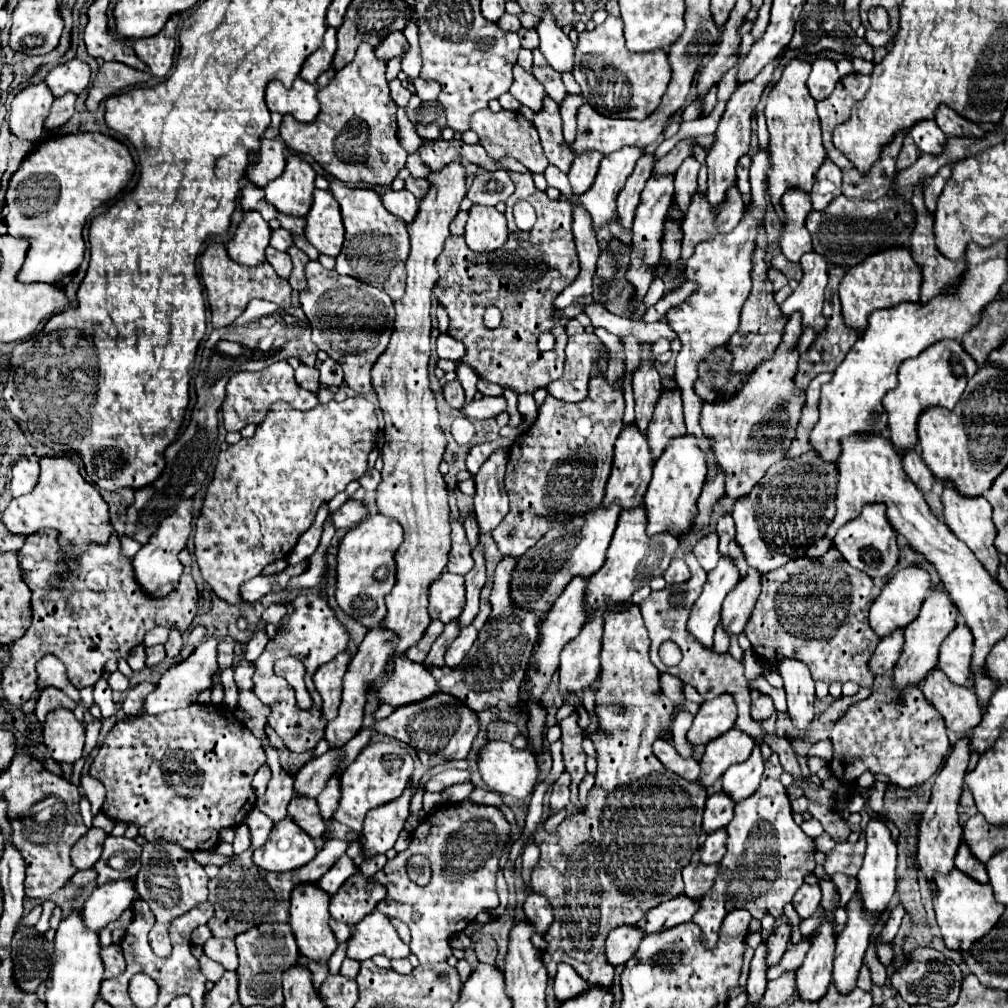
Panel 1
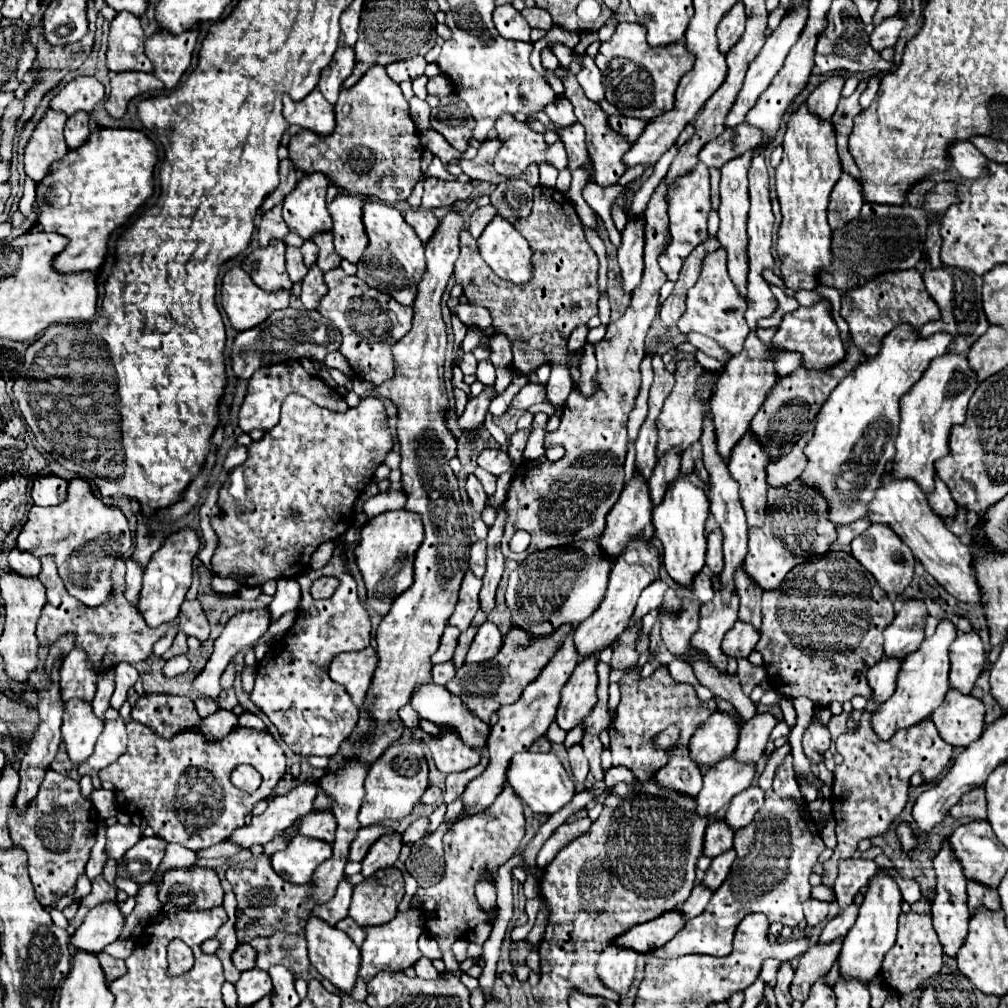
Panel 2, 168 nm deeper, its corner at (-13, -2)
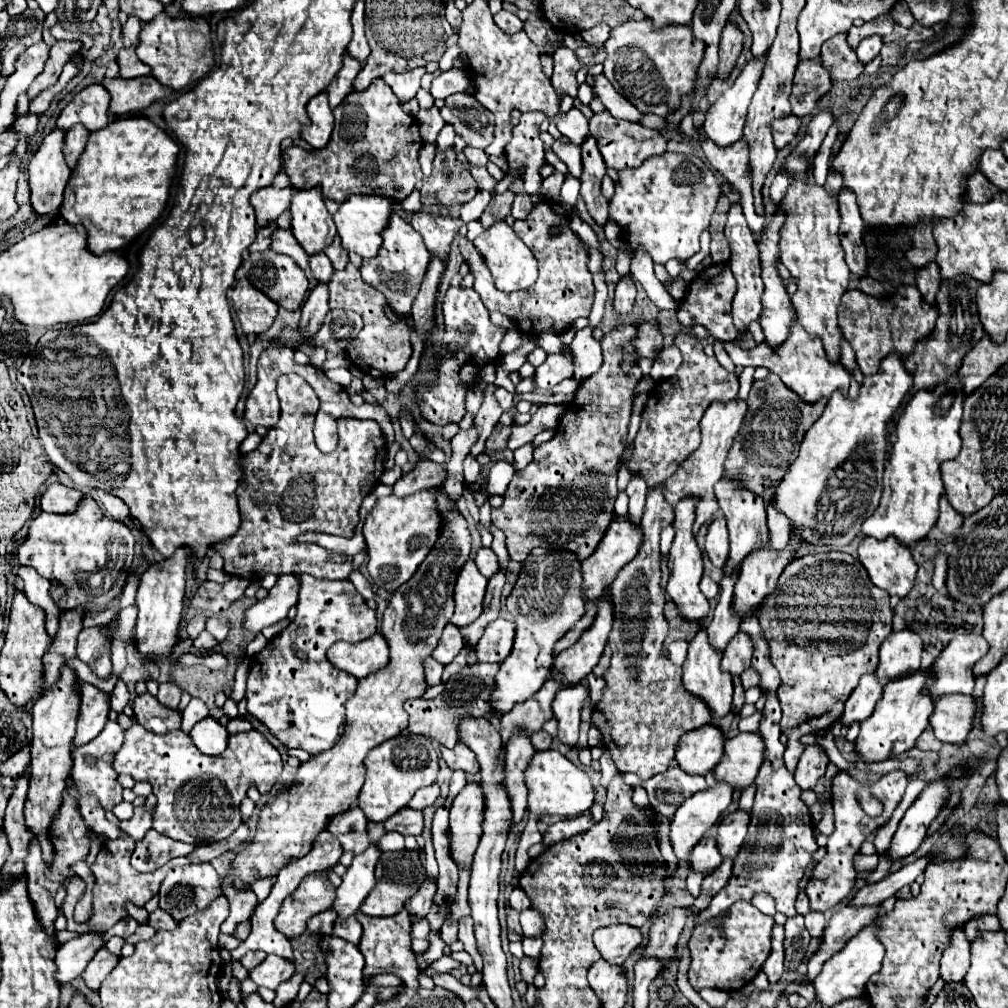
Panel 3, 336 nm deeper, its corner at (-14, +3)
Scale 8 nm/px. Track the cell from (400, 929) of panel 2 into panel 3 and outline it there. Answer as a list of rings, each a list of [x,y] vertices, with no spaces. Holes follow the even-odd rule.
[[[402,909],[398,915],[392,917],[366,917],[362,913],[356,915],[356,919],[362,923],[364,933],[360,939],[358,949],[362,951],[366,965],[364,965],[364,977],[374,977],[380,973],[394,973],[402,978],[405,985],[412,989],[420,987],[417,976],[419,974],[418,961],[412,951],[412,937],[410,937],[410,919],[408,911]]]

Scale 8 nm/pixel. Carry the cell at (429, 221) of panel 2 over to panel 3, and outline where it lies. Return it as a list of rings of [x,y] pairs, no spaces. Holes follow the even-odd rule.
[[[416,211],[410,217],[410,225],[424,237],[424,243],[432,255],[448,257],[450,243],[458,233],[462,221],[442,215],[432,215],[428,211]]]

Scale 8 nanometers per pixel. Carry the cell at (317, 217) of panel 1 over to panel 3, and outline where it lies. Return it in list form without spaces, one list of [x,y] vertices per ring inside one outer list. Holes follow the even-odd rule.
[[[351,195],[346,199],[334,213],[334,223],[338,227],[342,247],[346,251],[358,253],[362,259],[374,257],[382,245],[380,233],[386,227],[386,217],[390,217],[390,203],[390,199],[380,195]]]

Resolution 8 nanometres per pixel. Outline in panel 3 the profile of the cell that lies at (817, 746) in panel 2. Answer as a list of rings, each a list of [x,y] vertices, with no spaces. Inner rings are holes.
[[[806,745],[798,769],[796,769],[796,783],[800,785],[802,791],[806,789],[814,789],[816,783],[820,781],[820,777],[824,775],[828,765],[828,755],[820,745]]]

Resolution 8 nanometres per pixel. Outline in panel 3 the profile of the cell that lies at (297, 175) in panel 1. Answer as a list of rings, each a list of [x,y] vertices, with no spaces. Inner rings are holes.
[[[320,187],[300,189],[292,197],[292,233],[308,255],[322,251],[332,243],[336,225],[328,213]]]

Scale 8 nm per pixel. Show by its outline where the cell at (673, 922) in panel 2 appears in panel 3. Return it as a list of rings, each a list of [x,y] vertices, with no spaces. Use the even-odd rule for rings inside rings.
[[[608,925],[594,933],[594,945],[598,947],[600,955],[616,965],[622,965],[634,949],[642,947],[642,943],[642,929],[632,925]]]

